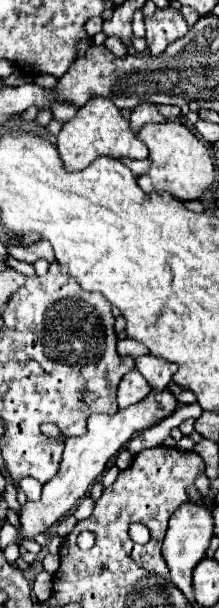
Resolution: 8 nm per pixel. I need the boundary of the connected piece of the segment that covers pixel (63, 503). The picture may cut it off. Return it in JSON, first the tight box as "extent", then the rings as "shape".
{"extent":[18,389,176,553],"shape":[[[168,389],[150,391],[146,399],[130,405],[116,415],[92,415],[88,419],[88,431],[82,437],[70,437],[64,443],[64,455],[58,473],[42,487],[42,497],[38,501],[28,501],[20,507],[20,531],[18,531],[18,547],[20,553],[26,549],[20,545],[22,541],[34,541],[34,537],[46,533],[54,523],[58,523],[76,503],[86,495],[92,481],[104,471],[106,463],[120,451],[120,447],[136,433],[154,427],[162,419],[166,419],[176,409],[176,399]]]}

